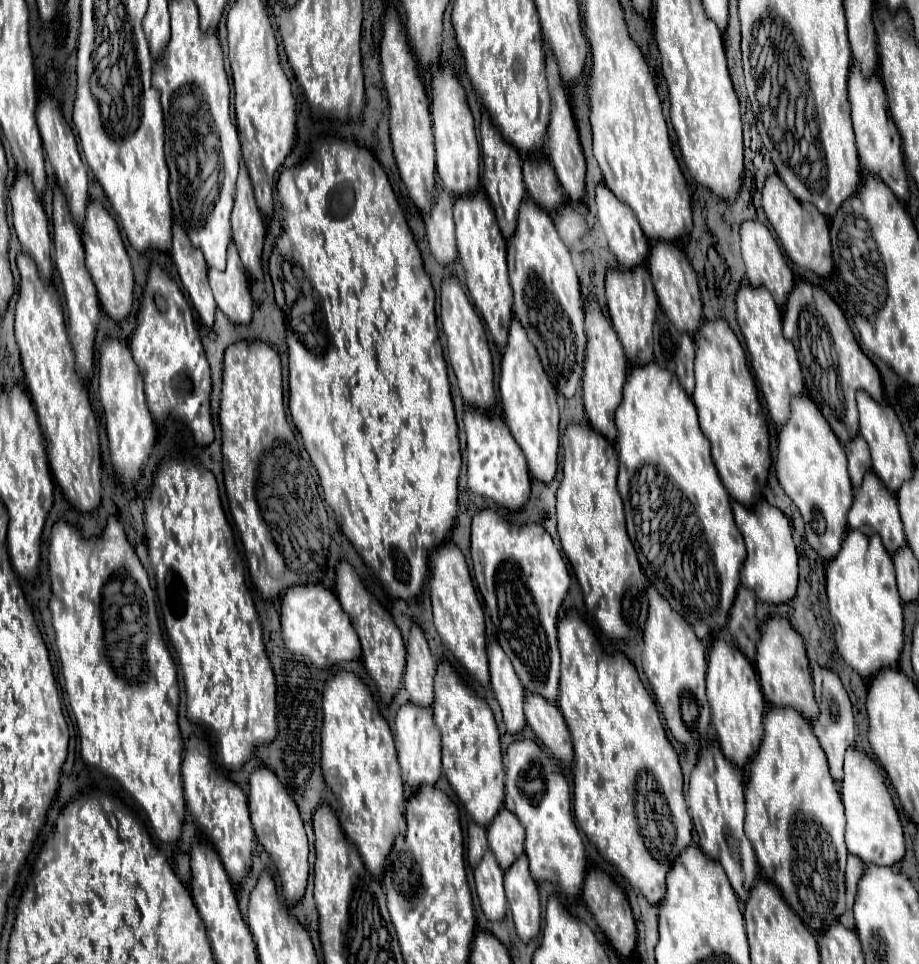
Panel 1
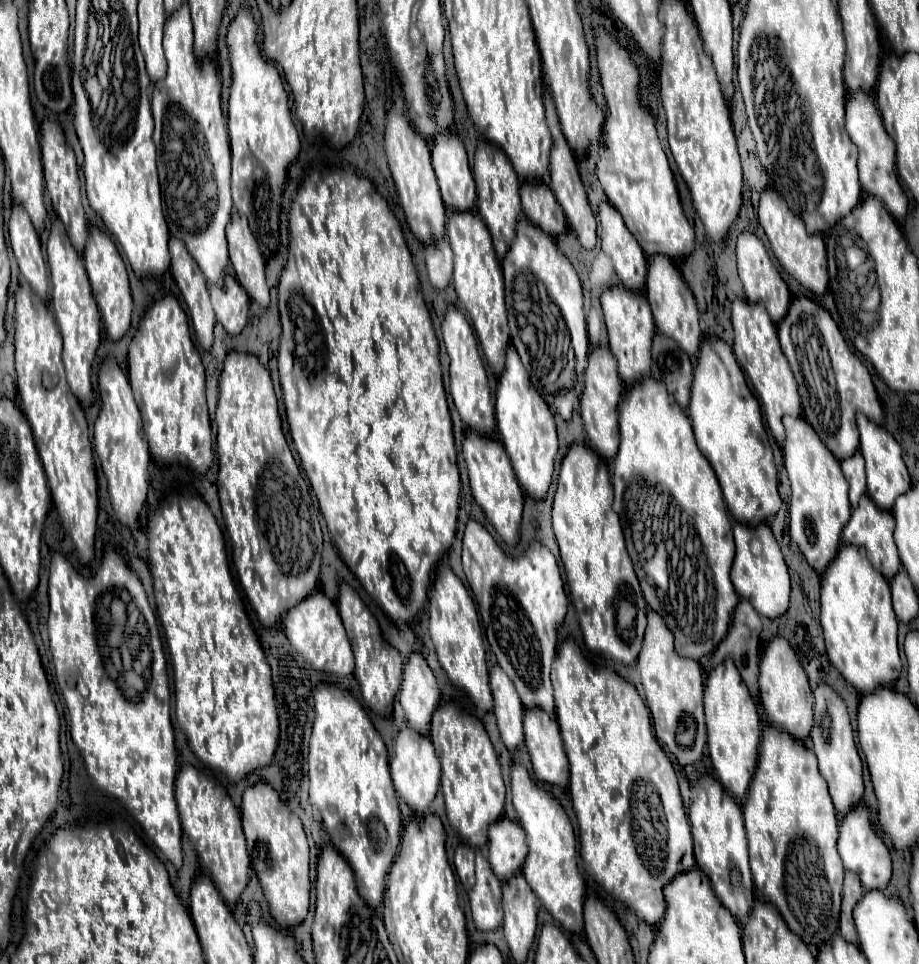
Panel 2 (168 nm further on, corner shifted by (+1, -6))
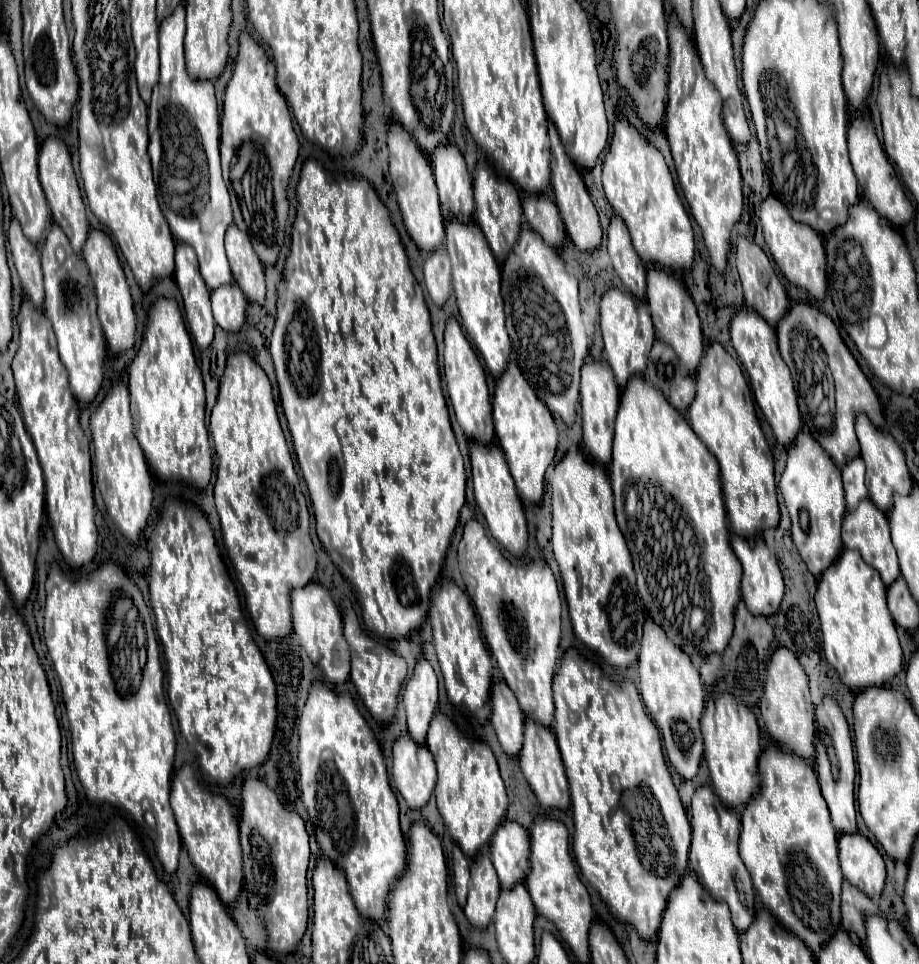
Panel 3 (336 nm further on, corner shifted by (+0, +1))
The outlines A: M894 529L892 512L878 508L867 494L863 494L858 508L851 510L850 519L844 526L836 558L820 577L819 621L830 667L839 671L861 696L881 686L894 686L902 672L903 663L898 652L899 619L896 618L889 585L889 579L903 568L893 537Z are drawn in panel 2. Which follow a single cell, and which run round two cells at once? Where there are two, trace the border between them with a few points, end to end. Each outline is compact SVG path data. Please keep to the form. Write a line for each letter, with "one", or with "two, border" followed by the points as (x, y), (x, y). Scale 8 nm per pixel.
A: two, border (842, 543), (861, 545), (865, 549), (870, 563), (888, 580)

